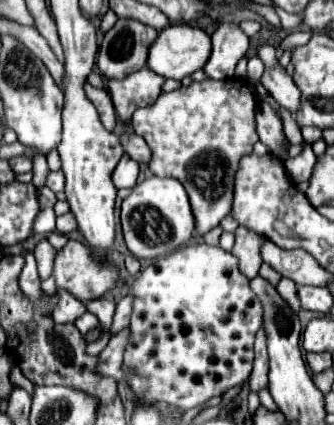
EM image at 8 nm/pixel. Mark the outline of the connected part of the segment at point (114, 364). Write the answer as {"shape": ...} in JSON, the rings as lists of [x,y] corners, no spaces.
{"shape":[[[127,329],[117,333],[115,337],[109,339],[107,347],[99,353],[99,363],[97,363],[97,375],[101,377],[111,377],[115,381],[123,381],[125,375],[121,371],[123,363],[123,349],[125,349],[125,339],[127,339]]]}

